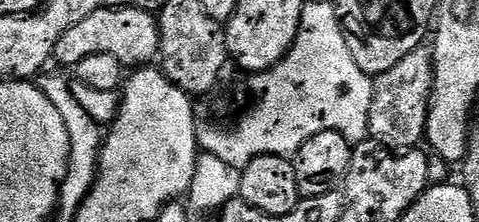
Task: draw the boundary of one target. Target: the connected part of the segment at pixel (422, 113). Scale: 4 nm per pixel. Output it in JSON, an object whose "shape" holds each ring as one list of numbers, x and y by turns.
{"shape":[[414,48,402,60,386,68,372,80,374,93,370,103,368,132,377,143,391,150,409,150,423,143,426,130,426,111,429,110,430,91,434,87,434,66,431,49]]}

